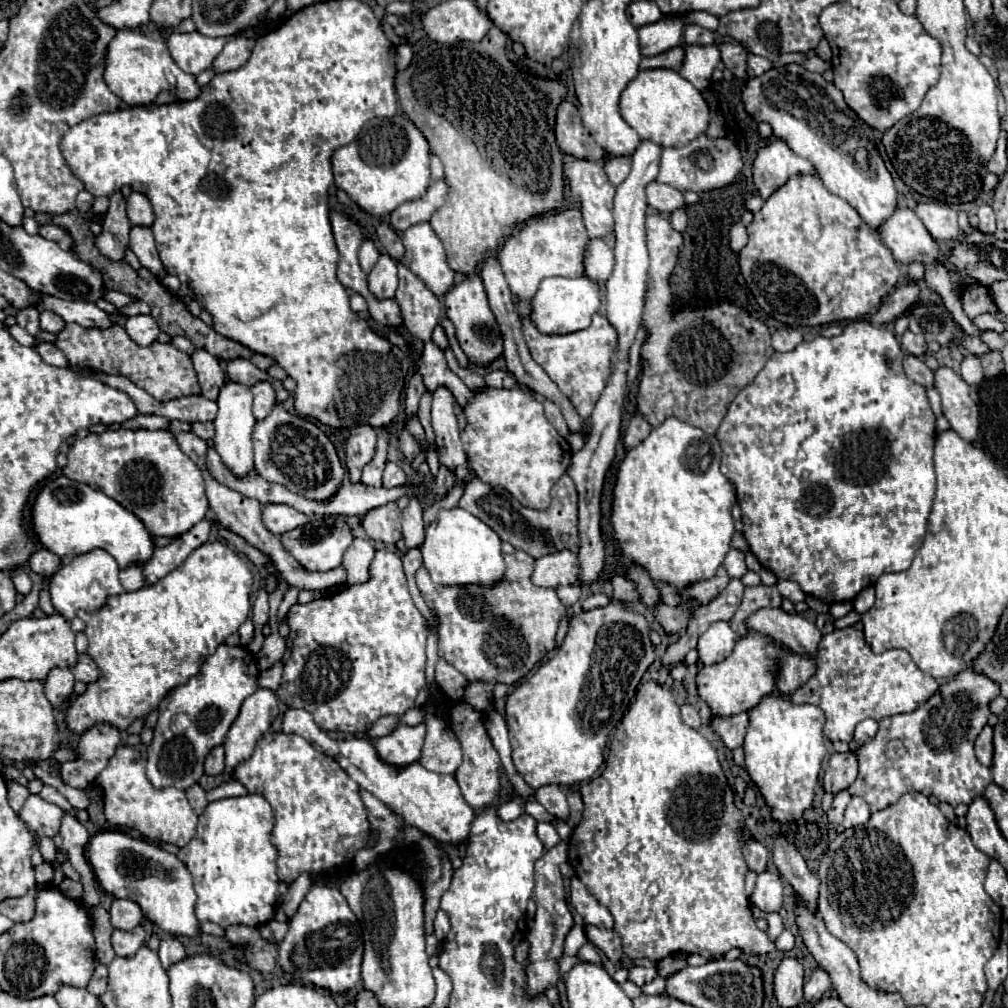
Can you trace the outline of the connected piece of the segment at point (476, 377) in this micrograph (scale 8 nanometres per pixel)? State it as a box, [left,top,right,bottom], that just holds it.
[444,348,486,390]

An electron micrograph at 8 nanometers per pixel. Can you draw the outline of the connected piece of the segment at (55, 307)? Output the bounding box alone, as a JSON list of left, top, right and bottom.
[38,294,114,328]

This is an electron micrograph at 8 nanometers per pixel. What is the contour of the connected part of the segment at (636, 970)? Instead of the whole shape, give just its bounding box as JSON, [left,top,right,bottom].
[628,966,656,986]

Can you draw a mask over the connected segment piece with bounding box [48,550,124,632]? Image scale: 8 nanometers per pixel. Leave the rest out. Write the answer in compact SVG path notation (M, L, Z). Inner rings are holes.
M92 550L92 552L86 552L82 556L76 556L70 564L62 566L50 580L50 598L52 598L52 606L56 608L58 614L62 614L74 632L82 632L84 630L84 620L78 616L80 610L84 612L98 612L102 606L106 606L106 600L108 596L114 596L114 594L122 594L124 588L118 580L118 564L116 560L104 552L104 550Z

